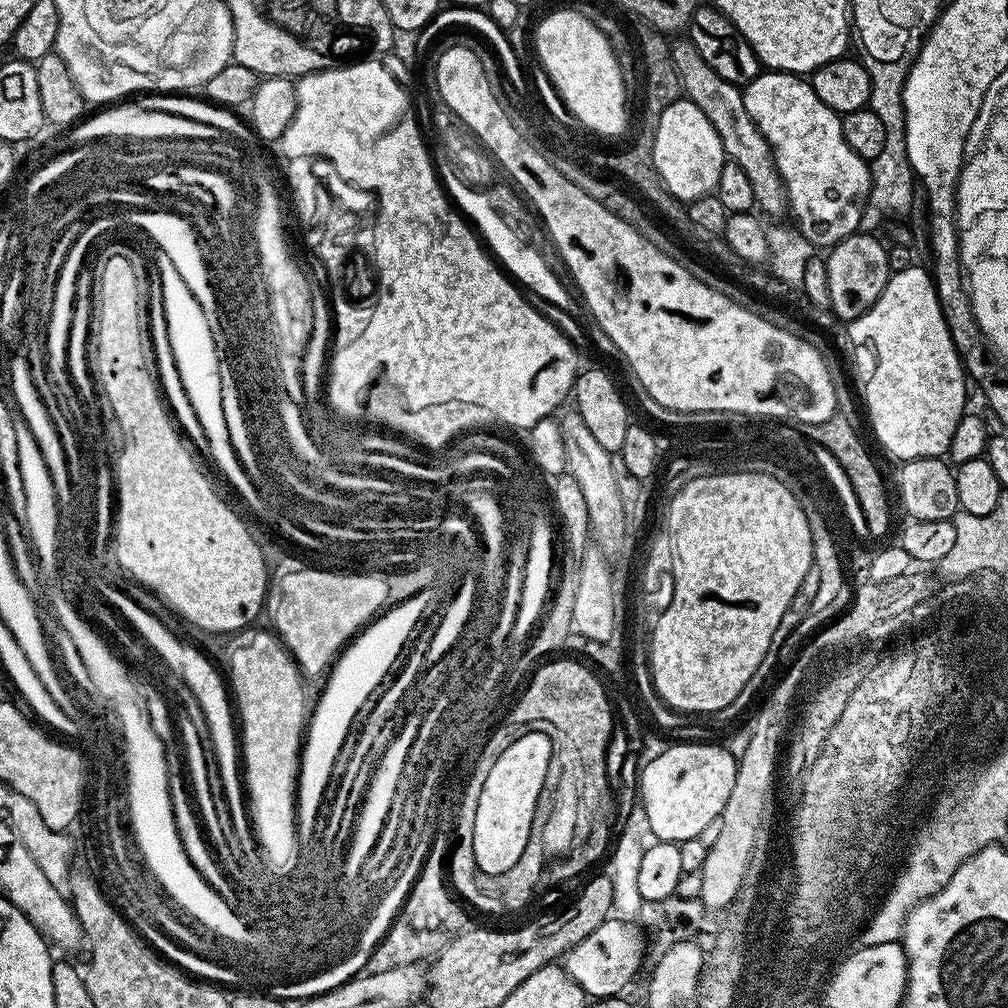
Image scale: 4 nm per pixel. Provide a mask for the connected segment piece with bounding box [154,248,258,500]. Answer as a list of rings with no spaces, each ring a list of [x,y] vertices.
[[[156,248],[154,254],[156,268],[160,271],[158,287],[162,290],[162,306],[166,310],[166,330],[170,334],[170,350],[178,366],[178,378],[182,378],[182,390],[186,390],[186,398],[190,398],[190,406],[194,406],[198,426],[202,426],[202,434],[206,434],[207,455],[212,455],[217,470],[236,487],[236,492],[242,499],[252,500],[255,496],[257,499],[258,489],[240,463],[231,442],[230,430],[227,429],[226,414],[223,412],[222,379],[219,377],[218,354],[215,352],[210,322],[202,306],[198,306],[198,298],[190,294],[190,286],[182,282],[182,274],[174,270],[174,262],[166,255],[166,250]]]

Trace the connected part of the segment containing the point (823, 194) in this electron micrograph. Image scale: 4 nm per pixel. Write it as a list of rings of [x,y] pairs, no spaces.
[[[775,70],[761,71],[760,75],[754,77],[749,84],[743,85],[744,101],[746,102],[746,111],[749,112],[750,118],[754,118],[754,122],[758,126],[760,133],[766,138],[766,142],[772,148],[772,156],[776,159],[776,169],[780,171],[780,177],[784,180],[784,189],[788,195],[788,207],[790,216],[796,219],[795,227],[804,235],[811,244],[817,249],[828,250],[833,244],[837,244],[840,240],[845,240],[848,236],[853,235],[861,227],[864,219],[864,210],[868,203],[868,195],[872,192],[872,169],[869,161],[863,160],[858,154],[854,154],[854,150],[850,150],[850,146],[846,146],[846,142],[842,138],[842,126],[840,125],[840,116],[830,106],[826,106],[822,102],[822,98],[818,98],[818,94],[814,94],[811,83],[807,79],[801,78],[799,75],[790,72],[778,72]]]

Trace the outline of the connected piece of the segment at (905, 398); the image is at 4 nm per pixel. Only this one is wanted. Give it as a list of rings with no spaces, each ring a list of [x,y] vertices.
[[[913,266],[901,272],[891,273],[886,282],[886,290],[882,290],[878,302],[874,302],[874,306],[870,306],[870,310],[866,310],[866,314],[862,314],[858,319],[851,321],[851,323],[847,325],[847,328],[849,342],[856,344],[857,350],[860,351],[860,364],[864,367],[860,372],[860,384],[864,387],[864,400],[862,396],[862,404],[863,407],[864,404],[868,407],[868,420],[872,423],[872,432],[876,435],[877,442],[880,443],[894,459],[898,460],[897,462],[943,457],[945,453],[947,453],[950,442],[954,438],[954,430],[958,430],[958,422],[966,414],[964,403],[968,400],[969,381],[966,379],[966,369],[960,356],[956,353],[954,342],[950,338],[950,330],[946,326],[944,311],[938,302],[938,294],[936,293],[936,287],[932,281],[931,271],[929,271],[927,267],[919,268],[919,266]]]

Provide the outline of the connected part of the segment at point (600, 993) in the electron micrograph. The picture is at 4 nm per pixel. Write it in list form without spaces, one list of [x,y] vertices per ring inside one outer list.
[[[608,918],[582,942],[562,957],[562,966],[592,998],[616,998],[640,972],[640,950],[632,926],[617,918]]]

